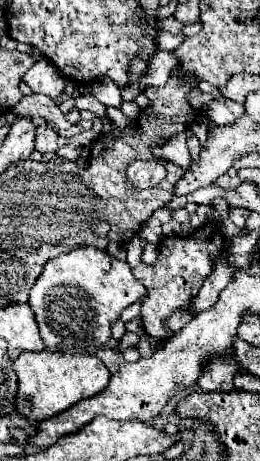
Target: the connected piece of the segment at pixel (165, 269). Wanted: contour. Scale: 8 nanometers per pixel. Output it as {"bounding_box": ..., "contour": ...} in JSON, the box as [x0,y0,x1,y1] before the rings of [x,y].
{"bounding_box":[133,223,225,341],"contour":[[[207,223],[203,229],[195,231],[191,237],[165,237],[159,243],[159,255],[153,265],[137,265],[133,275],[147,287],[147,295],[141,299],[141,321],[147,335],[163,341],[173,337],[173,333],[165,327],[165,321],[177,309],[191,309],[191,299],[199,293],[203,281],[211,273],[215,265],[215,257],[225,251],[225,239],[219,225]]]}

